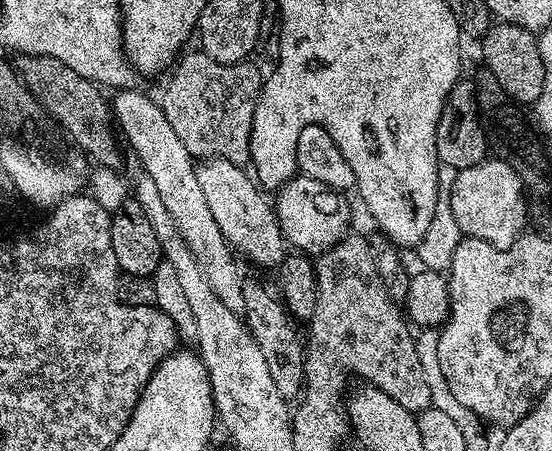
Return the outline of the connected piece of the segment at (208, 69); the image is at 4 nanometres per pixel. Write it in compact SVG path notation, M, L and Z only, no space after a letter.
M200 51L188 53L176 62L173 78L166 83L165 94L159 97L163 115L167 115L167 123L171 123L175 135L179 135L183 147L195 159L222 157L244 166L249 161L251 127L263 73L249 65L248 60L228 65Z

